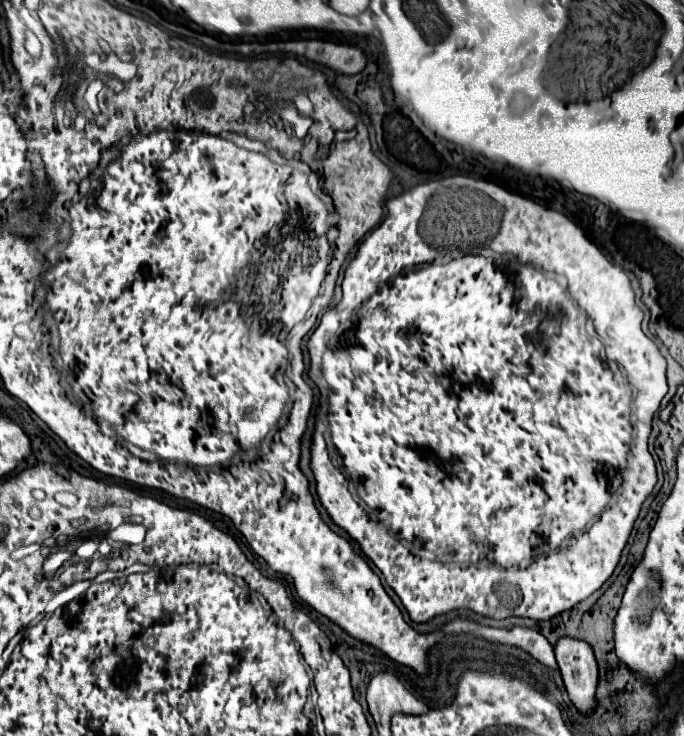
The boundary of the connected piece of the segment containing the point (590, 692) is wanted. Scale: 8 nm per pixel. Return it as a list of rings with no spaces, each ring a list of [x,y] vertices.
[[[561,636],[555,644],[555,658],[571,702],[581,712],[589,712],[595,706],[597,686],[597,662],[593,648],[583,640]]]

